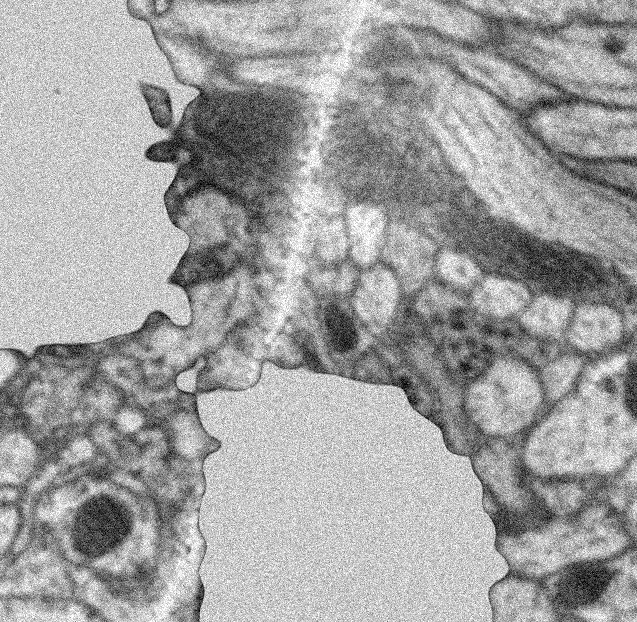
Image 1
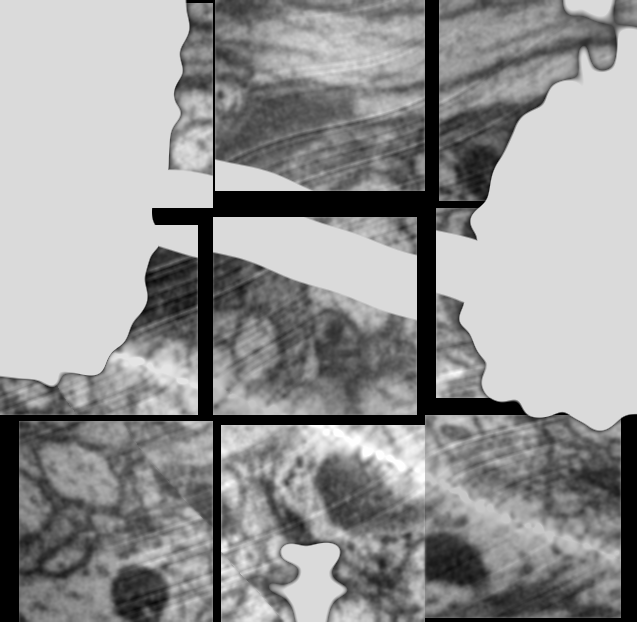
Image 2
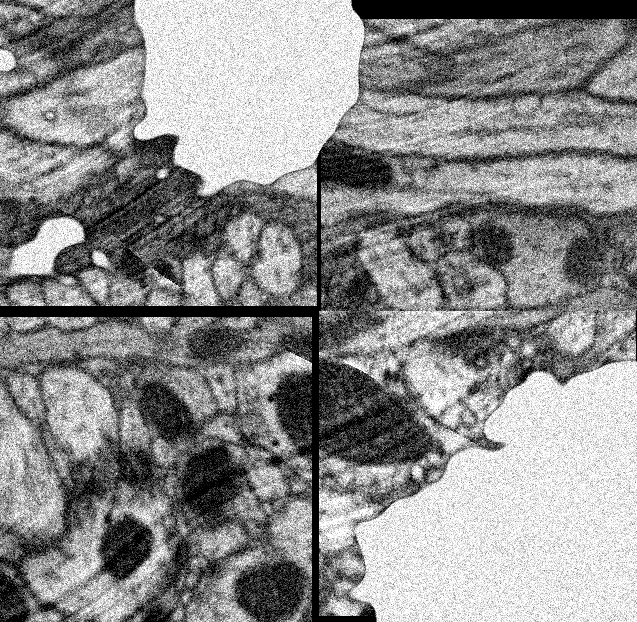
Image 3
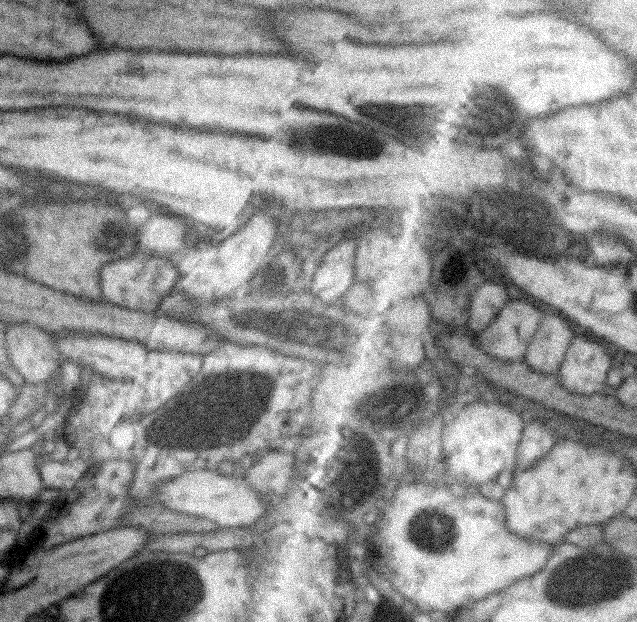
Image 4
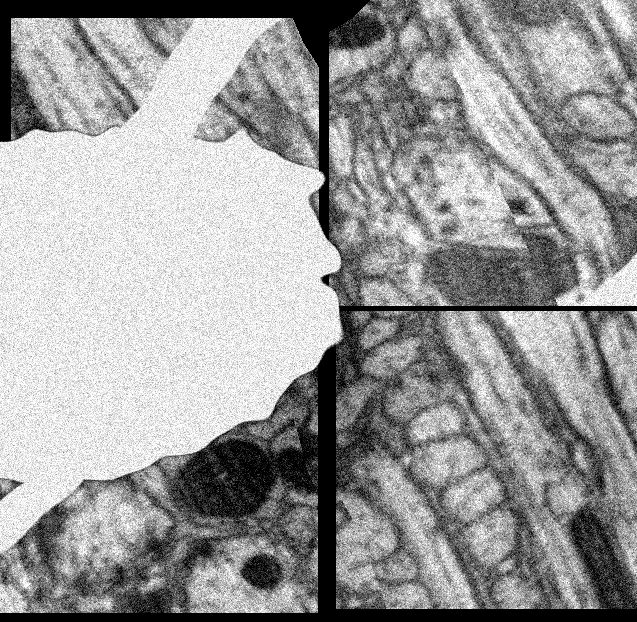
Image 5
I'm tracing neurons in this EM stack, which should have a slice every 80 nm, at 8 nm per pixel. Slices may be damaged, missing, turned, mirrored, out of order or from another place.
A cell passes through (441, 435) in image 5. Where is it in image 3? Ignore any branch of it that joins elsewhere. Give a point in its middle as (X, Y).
(92, 280)

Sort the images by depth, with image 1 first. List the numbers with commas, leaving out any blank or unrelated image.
1, 2, 3, 4, 5

